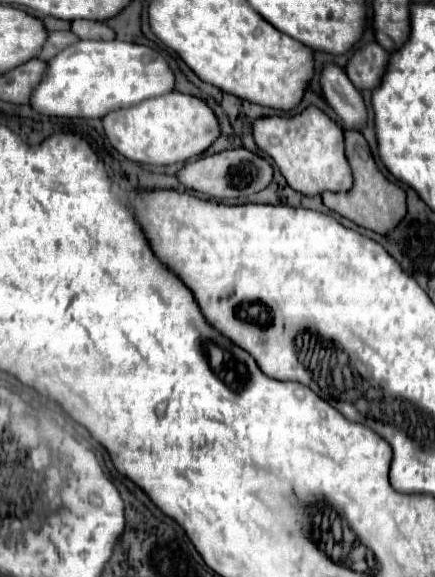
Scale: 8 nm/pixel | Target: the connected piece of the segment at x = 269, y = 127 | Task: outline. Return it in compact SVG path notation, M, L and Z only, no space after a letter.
M310 105L294 117L258 117L252 123L252 137L256 145L274 159L292 189L304 195L320 195L322 191L348 191L352 187L352 173L344 157L342 127L318 107Z

